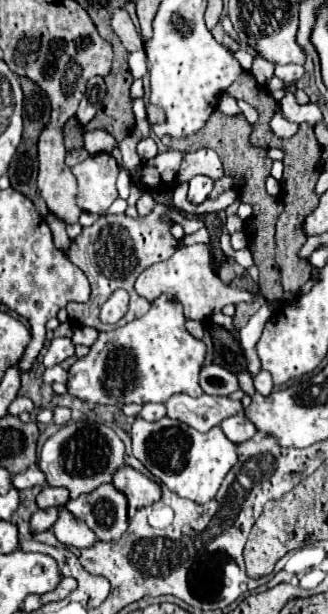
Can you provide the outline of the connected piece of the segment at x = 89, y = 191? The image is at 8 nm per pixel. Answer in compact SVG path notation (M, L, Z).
M99 153L77 163L71 171L79 181L77 205L87 213L105 213L117 199L117 161L109 153Z

